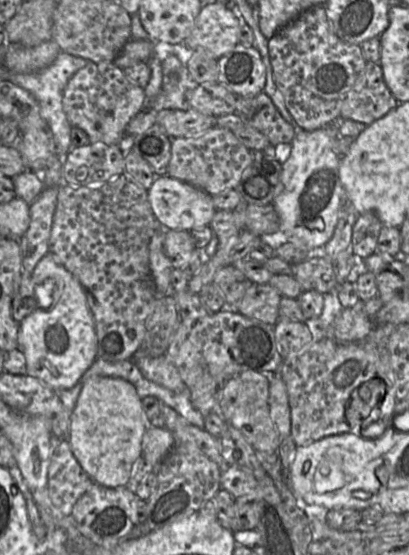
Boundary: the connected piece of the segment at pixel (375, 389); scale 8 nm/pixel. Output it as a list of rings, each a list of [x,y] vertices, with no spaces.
[[[373,378],[353,390],[347,402],[345,416],[350,432],[360,436],[364,419],[386,395],[386,383],[380,378]]]

